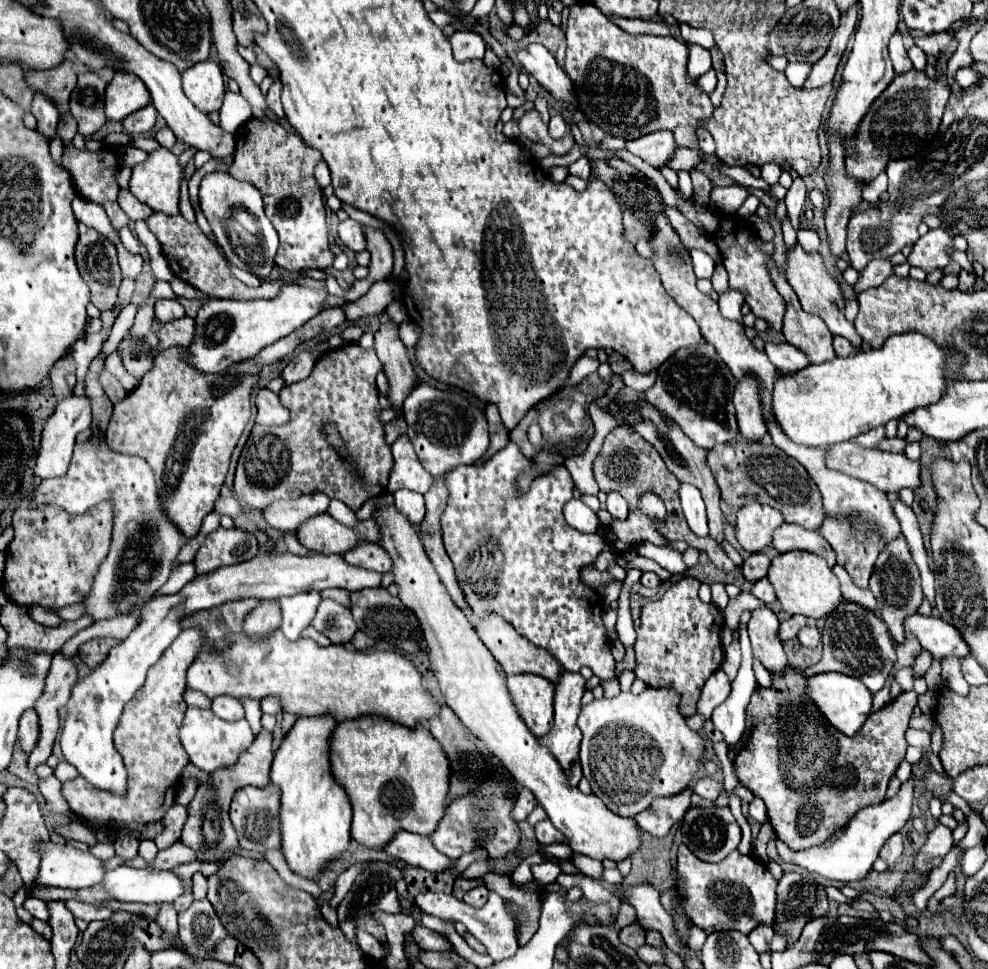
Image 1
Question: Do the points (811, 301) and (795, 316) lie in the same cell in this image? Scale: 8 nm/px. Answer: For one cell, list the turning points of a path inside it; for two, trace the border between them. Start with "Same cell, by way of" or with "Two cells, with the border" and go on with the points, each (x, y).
Two cells, with the border (785, 276), (788, 284), (798, 295), (802, 308), (810, 314), (820, 316), (833, 335)

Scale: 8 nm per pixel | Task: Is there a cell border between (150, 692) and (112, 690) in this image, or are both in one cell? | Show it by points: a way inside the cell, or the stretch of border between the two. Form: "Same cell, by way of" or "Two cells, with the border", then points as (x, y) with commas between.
Two cells, with the border (115, 745), (115, 729), (124, 711), (124, 706), (142, 688), (148, 670), (156, 664), (164, 650), (172, 642)

